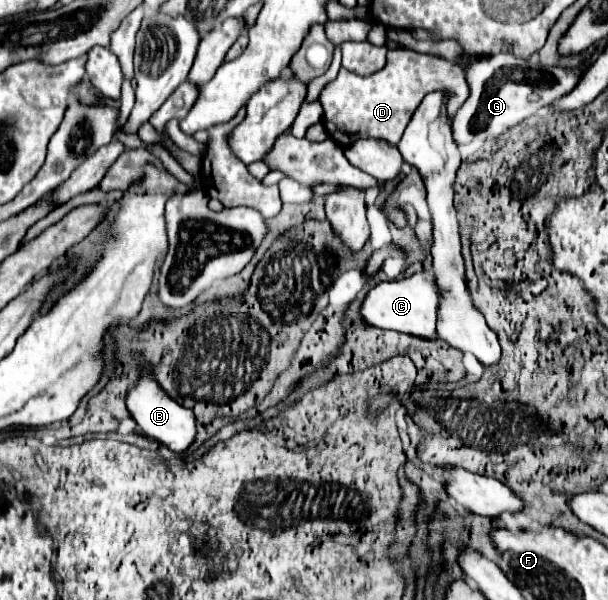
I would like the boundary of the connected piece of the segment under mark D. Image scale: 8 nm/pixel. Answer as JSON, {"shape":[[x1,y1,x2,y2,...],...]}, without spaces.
{"shape":[[388,49,386,65,368,77,360,77,340,67,338,77,326,83,326,87,320,93,326,131,342,147,348,147,348,143,352,143,354,139,364,137,386,139,398,145,414,109,420,105,426,93,436,89,450,89,454,93,454,99,448,101,448,111,450,115,456,115,460,105,468,97,468,83,462,67,444,61,442,57,410,49]]}

